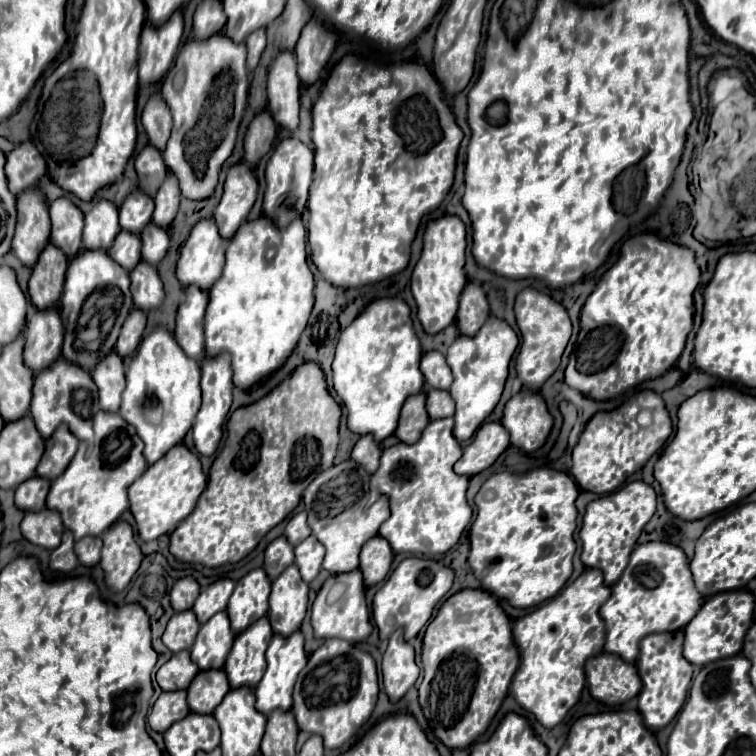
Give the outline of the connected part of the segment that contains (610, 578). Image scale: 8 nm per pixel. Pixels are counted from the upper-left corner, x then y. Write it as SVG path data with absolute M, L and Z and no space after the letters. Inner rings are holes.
M631 480L623 484L619 490L593 500L585 510L579 532L583 542L581 552L583 564L589 568L599 568L603 572L607 586L617 582L617 578L621 576L621 572L629 562L629 554L643 526L649 522L653 512L655 512L655 490L651 484L645 484L643 480Z

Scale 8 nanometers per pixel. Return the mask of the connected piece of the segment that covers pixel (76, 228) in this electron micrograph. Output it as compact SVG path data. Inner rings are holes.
M65 196L49 204L51 216L51 240L59 246L67 258L75 258L81 252L81 232L83 232L83 212Z

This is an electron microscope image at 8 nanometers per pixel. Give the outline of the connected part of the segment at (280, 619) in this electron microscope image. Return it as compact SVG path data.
M297 564L287 566L271 584L269 618L275 634L289 636L295 632L307 612L307 584L297 572Z

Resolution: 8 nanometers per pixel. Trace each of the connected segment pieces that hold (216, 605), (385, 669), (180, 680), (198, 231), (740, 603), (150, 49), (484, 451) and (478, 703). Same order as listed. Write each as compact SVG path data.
M221 578L207 588L201 590L199 598L193 604L193 612L197 614L199 622L207 622L215 612L227 608L227 600L235 588L235 582L229 578Z
M393 632L387 642L387 650L381 662L381 674L385 692L391 700L399 700L419 676L419 668L415 664L415 650L401 636L401 632Z
M187 650L175 652L157 670L157 682L163 690L185 690L197 672L199 672L199 668L197 668L197 664L193 664Z
M213 216L199 220L177 262L177 278L181 284L197 284L199 288L209 290L221 274L225 248L227 242L217 232Z
M747 590L719 592L703 602L697 616L685 626L685 658L691 664L707 664L717 658L727 658L741 652L743 638L753 622L753 594Z
M173 12L161 28L145 24L139 44L139 84L151 84L165 76L171 68L183 36L181 12Z
M485 422L471 438L471 444L463 448L463 456L455 464L457 474L473 476L489 468L509 446L509 432L501 422Z
M465 588L449 596L431 618L423 634L423 680L419 684L419 704L435 736L447 748L467 748L481 732L487 730L491 718L499 710L509 682L519 666L519 652L511 636L511 620L503 612L499 600L485 590Z

